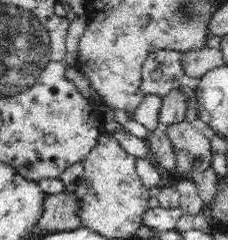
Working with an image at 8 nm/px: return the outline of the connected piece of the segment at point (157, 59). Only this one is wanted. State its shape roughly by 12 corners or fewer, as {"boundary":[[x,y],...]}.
{"boundary":[[156,49],[141,71],[142,94],[165,96],[185,78],[181,52]]}

